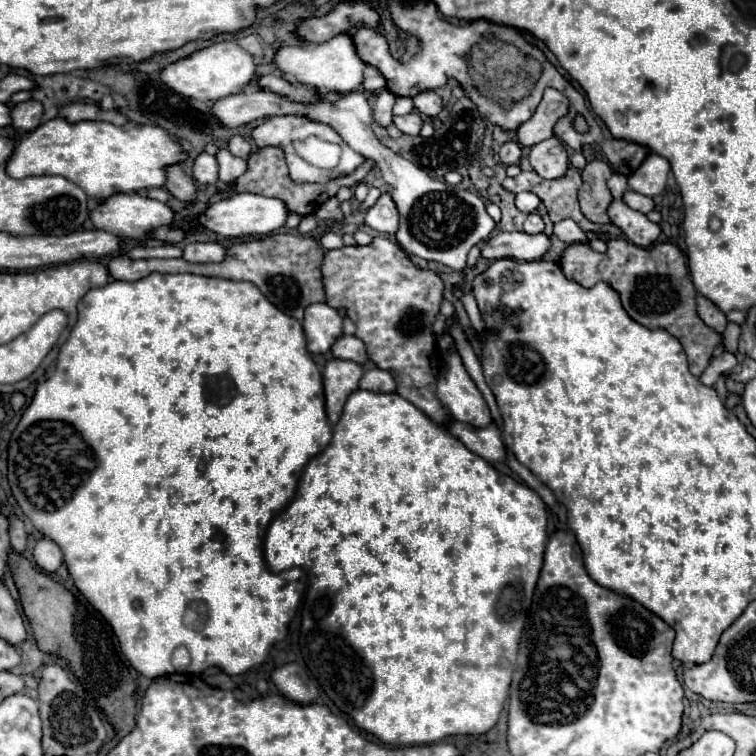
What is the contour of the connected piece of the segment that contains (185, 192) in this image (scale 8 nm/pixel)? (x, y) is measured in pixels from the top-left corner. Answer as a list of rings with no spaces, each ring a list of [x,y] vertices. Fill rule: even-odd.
[[[179,165],[167,169],[167,191],[181,199],[183,203],[195,203],[197,201],[197,185],[195,181],[183,173]]]

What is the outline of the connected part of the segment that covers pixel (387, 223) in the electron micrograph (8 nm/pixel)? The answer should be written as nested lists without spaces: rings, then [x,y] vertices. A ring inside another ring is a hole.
[[[389,193],[381,195],[377,199],[377,203],[367,211],[365,225],[369,225],[371,229],[375,229],[379,233],[389,233],[389,235],[397,233],[399,213],[397,213],[397,207],[393,205],[393,199]]]

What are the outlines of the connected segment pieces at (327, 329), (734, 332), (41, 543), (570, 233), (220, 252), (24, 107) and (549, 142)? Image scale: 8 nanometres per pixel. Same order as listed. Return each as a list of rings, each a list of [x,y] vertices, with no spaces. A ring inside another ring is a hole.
[[[315,303],[307,307],[303,329],[307,337],[307,349],[313,355],[327,353],[331,345],[343,335],[343,319],[337,309],[327,303]]]
[[[727,323],[727,329],[723,333],[723,345],[729,353],[737,353],[737,339],[739,339],[739,325],[735,323]]]
[[[39,539],[33,549],[33,557],[37,565],[47,573],[53,573],[63,563],[63,553],[51,539]]]
[[[565,219],[565,221],[559,221],[555,223],[555,229],[553,233],[565,243],[565,245],[573,245],[573,243],[589,243],[589,237],[585,231],[579,229],[579,225],[571,219]]]
[[[189,243],[185,245],[183,259],[191,263],[221,263],[227,249],[219,243]]]
[[[25,101],[25,103],[17,103],[11,109],[11,125],[19,131],[31,131],[41,123],[41,115],[43,115],[43,107],[39,101]]]
[[[557,137],[545,139],[545,141],[537,143],[535,147],[531,147],[529,161],[531,161],[531,167],[543,179],[559,179],[559,177],[563,177],[565,171],[567,171],[567,163],[569,163],[567,149]]]

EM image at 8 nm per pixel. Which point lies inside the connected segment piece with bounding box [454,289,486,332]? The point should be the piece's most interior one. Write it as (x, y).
(469, 302)

